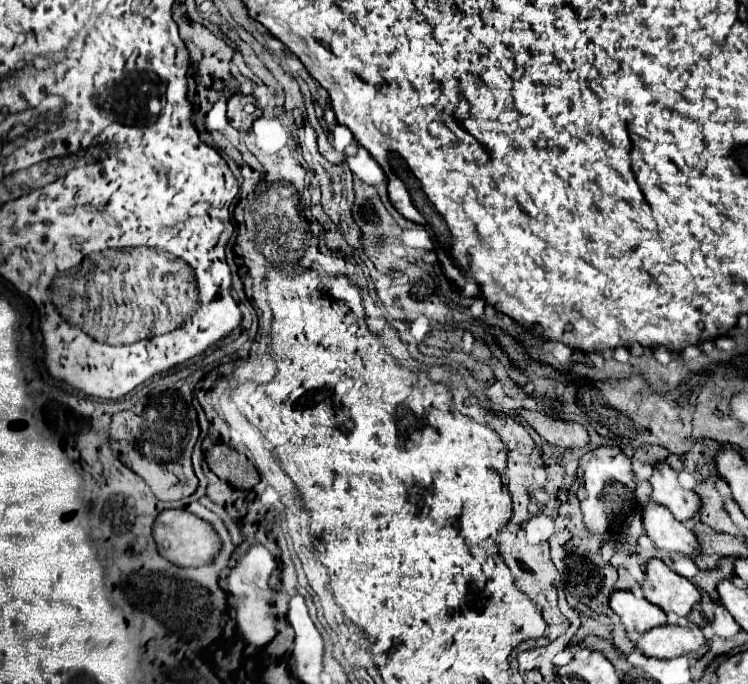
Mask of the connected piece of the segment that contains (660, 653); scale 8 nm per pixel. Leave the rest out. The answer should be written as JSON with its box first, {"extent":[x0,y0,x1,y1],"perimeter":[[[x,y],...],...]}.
{"extent":[635,624,707,660],"perimeter":[[[685,624],[685,626],[657,626],[655,630],[647,630],[647,634],[641,634],[635,646],[651,658],[667,660],[681,656],[685,652],[699,652],[703,654],[707,650],[703,642],[703,632],[695,624]]]}

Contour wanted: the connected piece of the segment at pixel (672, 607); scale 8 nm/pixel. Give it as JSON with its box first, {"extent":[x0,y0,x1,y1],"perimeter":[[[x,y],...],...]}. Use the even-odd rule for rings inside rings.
{"extent":[641,558,701,616],"perimeter":[[[651,558],[647,562],[641,588],[645,592],[643,596],[649,602],[661,606],[665,612],[675,612],[677,616],[687,616],[693,604],[697,604],[701,598],[693,582],[679,576],[657,558]]]}

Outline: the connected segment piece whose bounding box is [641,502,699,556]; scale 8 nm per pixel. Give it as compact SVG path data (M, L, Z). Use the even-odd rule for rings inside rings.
M641 502L641 510L643 510L645 532L661 550L679 552L687 556L699 552L695 534L687 530L683 522L675 520L675 516L671 516L671 512L665 506L657 504L649 506L647 502Z

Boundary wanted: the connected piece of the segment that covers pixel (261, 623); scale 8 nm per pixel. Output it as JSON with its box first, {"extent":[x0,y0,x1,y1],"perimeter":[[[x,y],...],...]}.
{"extent":[229,542,275,646],"perimeter":[[[261,542],[249,546],[247,554],[239,556],[229,570],[229,594],[235,600],[237,626],[243,638],[253,646],[265,646],[275,636],[275,618],[271,616],[271,590],[269,590],[269,578],[273,570],[275,560]]]}

